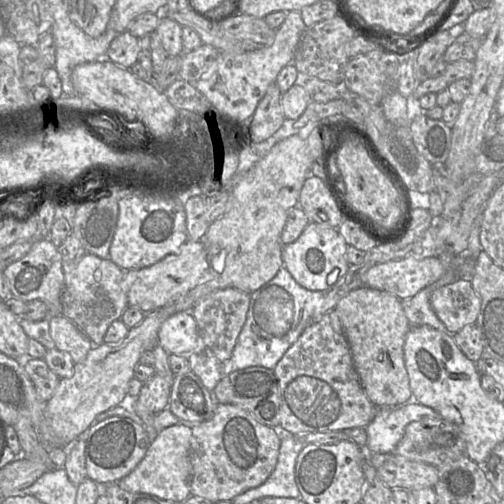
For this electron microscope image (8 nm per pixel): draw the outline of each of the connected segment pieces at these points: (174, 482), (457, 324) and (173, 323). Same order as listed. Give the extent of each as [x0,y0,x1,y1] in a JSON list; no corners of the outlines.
[[117,425,192,503],[430,279,481,334],[158,311,197,354]]

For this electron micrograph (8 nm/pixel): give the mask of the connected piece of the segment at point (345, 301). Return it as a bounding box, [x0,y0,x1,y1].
[335,286,412,406]

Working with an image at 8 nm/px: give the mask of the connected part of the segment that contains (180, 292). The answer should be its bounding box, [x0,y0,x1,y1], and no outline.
[123,239,207,314]

